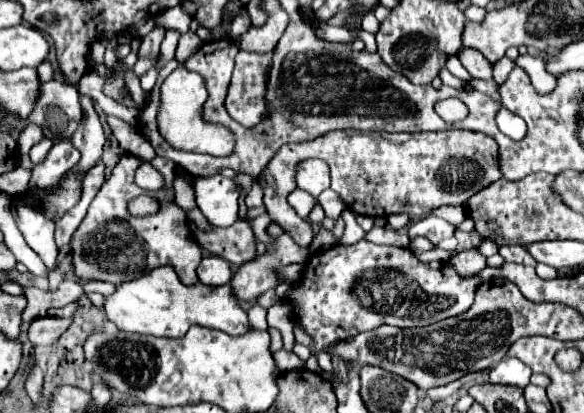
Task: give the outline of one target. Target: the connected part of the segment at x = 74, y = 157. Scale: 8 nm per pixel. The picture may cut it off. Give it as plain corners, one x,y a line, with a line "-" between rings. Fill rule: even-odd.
63,139
51,147
51,151
47,153
47,159
43,163
33,165
29,155
20,155
18,165
31,169
31,173
33,173
31,183
29,183
31,189
49,189
49,187
59,185
61,177
71,167
75,167
77,161
79,161
79,151
71,145
71,141

